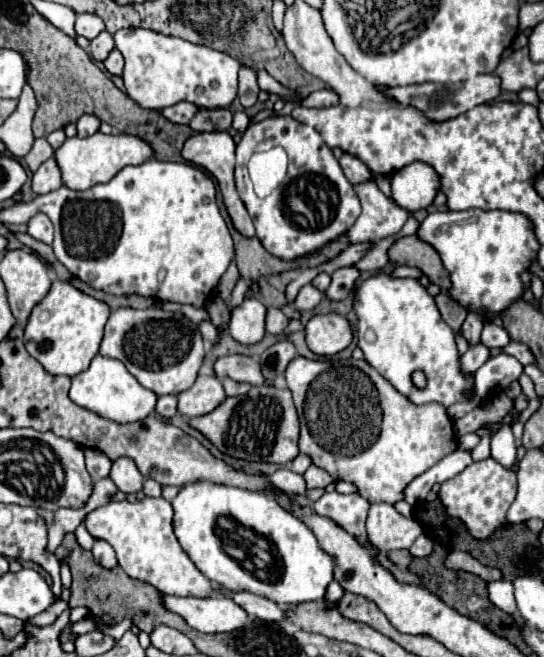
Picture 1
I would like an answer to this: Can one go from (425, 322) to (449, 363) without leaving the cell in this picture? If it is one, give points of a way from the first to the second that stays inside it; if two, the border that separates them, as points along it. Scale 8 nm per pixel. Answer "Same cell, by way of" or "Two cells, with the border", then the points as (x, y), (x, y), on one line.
Same cell, by way of (435, 343)

